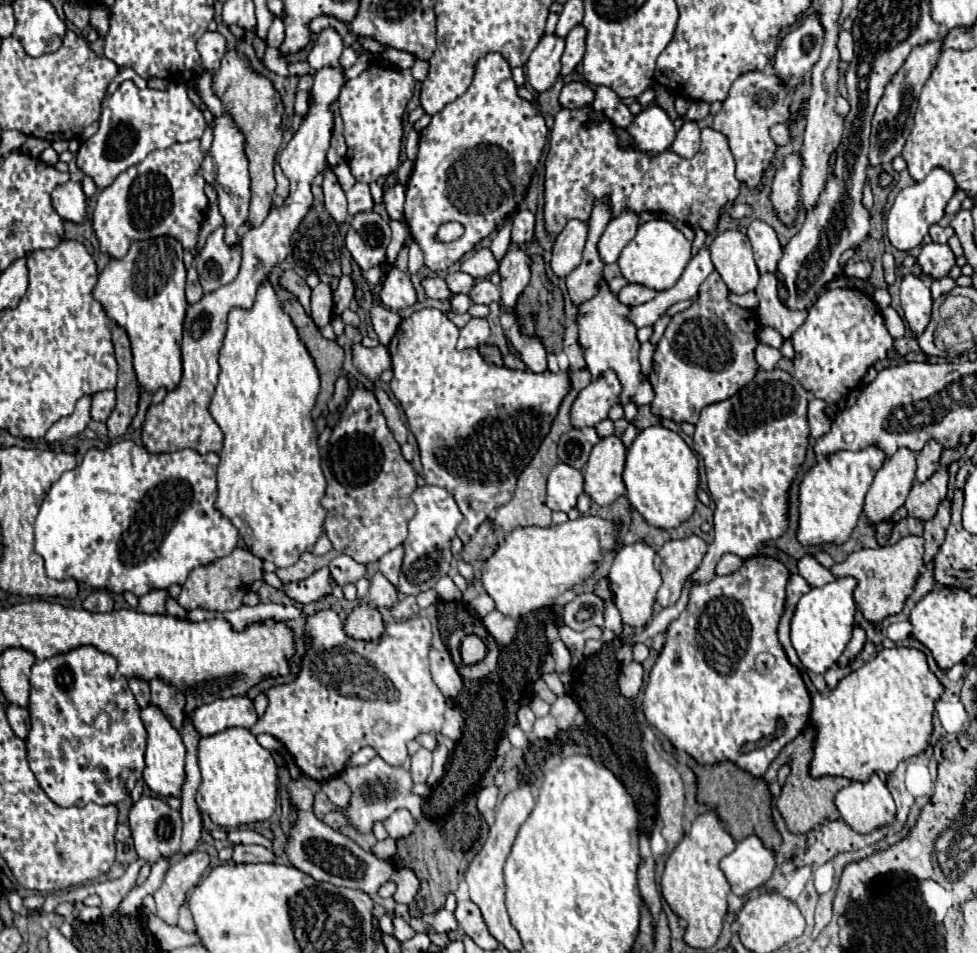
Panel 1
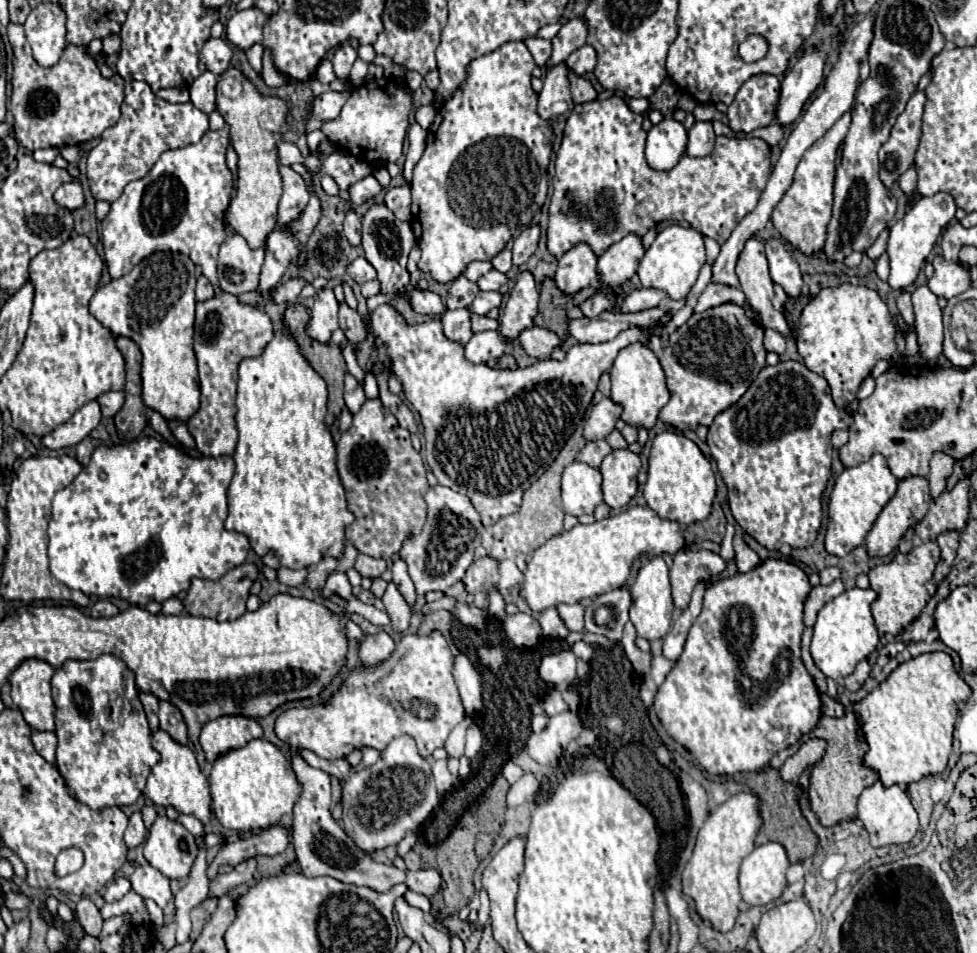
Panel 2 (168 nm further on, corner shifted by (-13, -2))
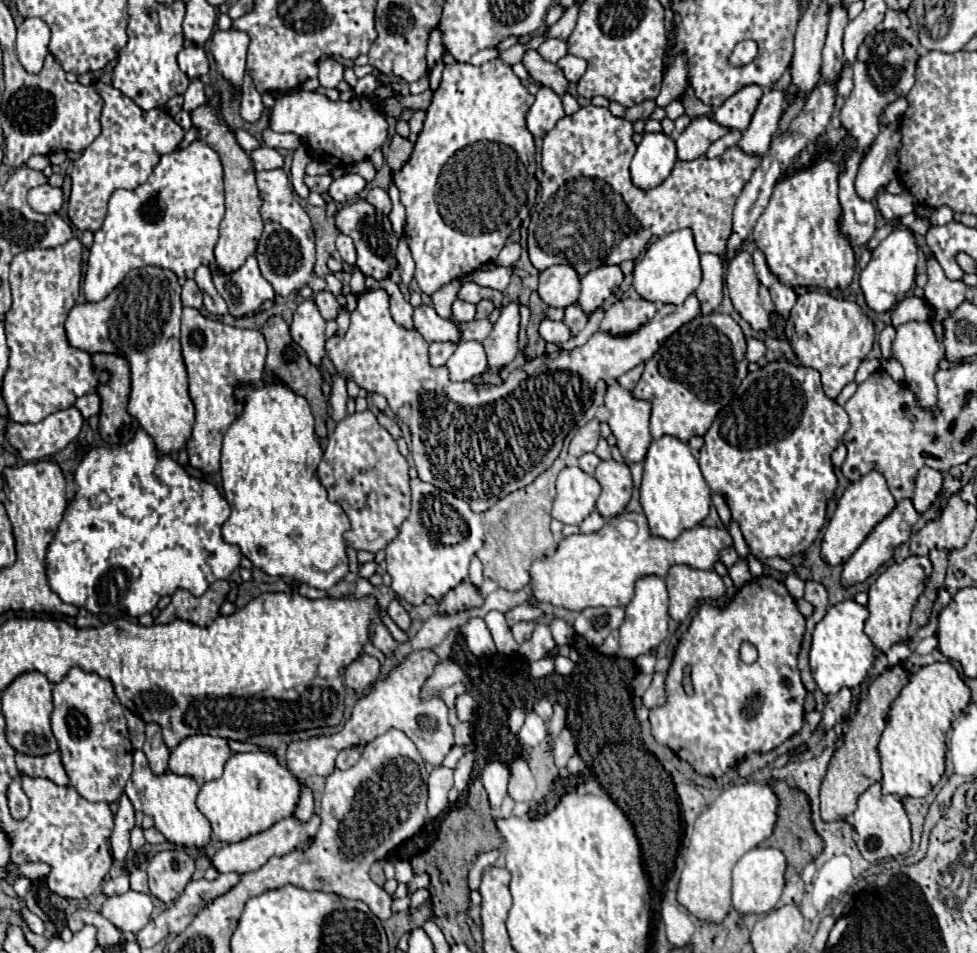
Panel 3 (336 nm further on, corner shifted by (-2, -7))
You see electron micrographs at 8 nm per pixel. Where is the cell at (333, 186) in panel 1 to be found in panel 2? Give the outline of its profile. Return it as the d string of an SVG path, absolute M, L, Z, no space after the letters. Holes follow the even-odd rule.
M348 212L344 220L344 236L352 246L360 246L360 216L356 212Z

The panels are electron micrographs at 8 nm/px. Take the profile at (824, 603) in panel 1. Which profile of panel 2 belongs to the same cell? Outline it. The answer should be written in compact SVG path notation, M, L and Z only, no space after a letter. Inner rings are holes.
M850 588L842 592L838 598L828 602L814 624L814 636L812 636L812 658L816 666L822 670L826 678L846 678L854 672L856 664L864 658L868 658L876 646L878 646L878 628L874 624L870 606L876 600L876 592L872 588Z

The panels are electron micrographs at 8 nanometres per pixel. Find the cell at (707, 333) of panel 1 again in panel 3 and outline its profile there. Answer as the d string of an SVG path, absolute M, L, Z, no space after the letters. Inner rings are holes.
M699 315L677 329L645 363L645 371L633 389L635 397L653 405L653 439L671 435L687 443L693 435L705 435L719 409L729 403L739 383L747 377L747 365L745 335L729 315Z

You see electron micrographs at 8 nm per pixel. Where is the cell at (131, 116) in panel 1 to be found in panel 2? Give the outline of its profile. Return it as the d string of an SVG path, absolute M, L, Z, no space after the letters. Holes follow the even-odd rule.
M132 82L124 86L124 102L120 120L104 130L100 144L88 154L88 184L96 200L116 202L124 186L132 180L144 178L162 152L172 148L184 148L198 142L208 130L208 116L200 112L192 102L188 104L170 104L158 98L148 84Z

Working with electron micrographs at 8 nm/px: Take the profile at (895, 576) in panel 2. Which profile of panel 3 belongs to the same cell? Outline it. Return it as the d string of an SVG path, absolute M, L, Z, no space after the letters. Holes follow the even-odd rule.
M909 555L903 563L889 565L869 587L869 619L865 621L865 633L873 641L873 645L879 651L887 651L891 645L901 643L909 637L909 621L913 605L917 603L917 597L925 589L925 583L931 575L931 561L929 557Z

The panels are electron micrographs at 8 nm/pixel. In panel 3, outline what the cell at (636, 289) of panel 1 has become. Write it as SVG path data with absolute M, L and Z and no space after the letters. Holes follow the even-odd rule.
M619 299L605 311L605 319L601 323L603 331L613 335L623 335L635 331L641 323L653 317L657 311L655 303L647 299Z

